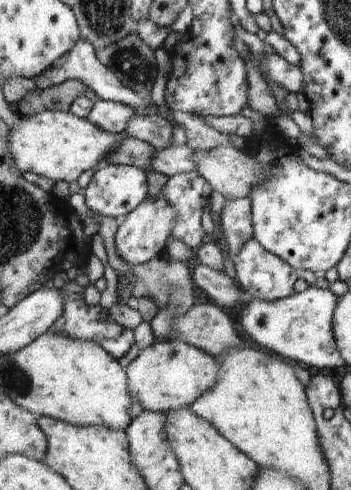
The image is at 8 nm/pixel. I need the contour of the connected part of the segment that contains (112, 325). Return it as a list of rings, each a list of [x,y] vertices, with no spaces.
[[[69,280],[61,288],[60,291],[64,293],[65,307],[61,318],[49,331],[64,336],[71,336],[75,339],[89,340],[98,343],[109,355],[121,359],[133,347],[135,343],[135,331],[121,327],[118,323],[113,321],[110,313],[103,309],[100,304],[89,305],[84,300],[84,287],[79,286],[75,280]]]

